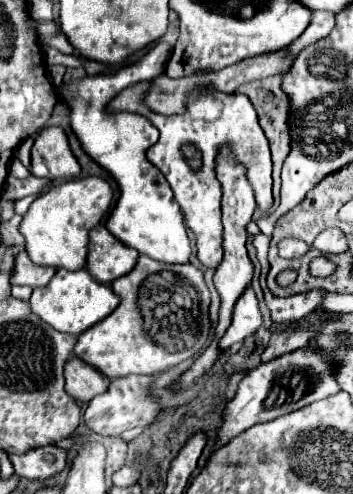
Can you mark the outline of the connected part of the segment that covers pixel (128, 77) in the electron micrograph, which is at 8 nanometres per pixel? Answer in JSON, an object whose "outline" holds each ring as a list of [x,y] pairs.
{"outline":[[[158,41],[132,65],[62,83],[60,95],[66,99],[70,127],[78,137],[84,153],[102,169],[106,169],[118,183],[120,197],[106,219],[106,229],[124,245],[160,263],[186,263],[190,259],[192,247],[184,227],[184,217],[174,201],[168,181],[146,159],[146,149],[158,141],[158,129],[144,115],[108,109],[108,103],[122,89],[138,81],[162,75],[170,55],[172,45],[166,41]]]}

